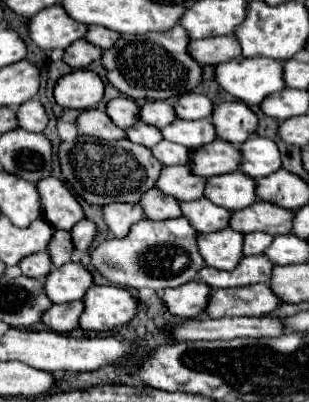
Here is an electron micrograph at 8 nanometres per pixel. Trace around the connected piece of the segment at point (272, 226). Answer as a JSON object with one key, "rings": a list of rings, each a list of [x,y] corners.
{"rings":[[[257,200],[245,210],[237,210],[231,216],[231,228],[243,234],[249,232],[267,232],[271,236],[290,234],[293,228],[293,210]]]}

